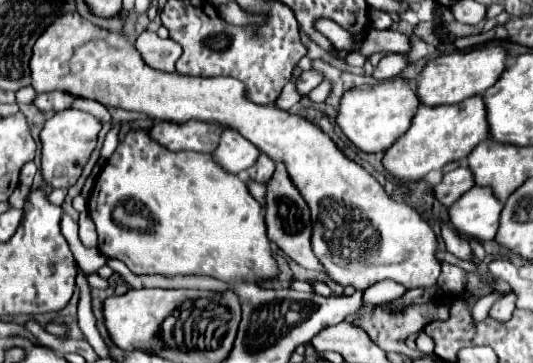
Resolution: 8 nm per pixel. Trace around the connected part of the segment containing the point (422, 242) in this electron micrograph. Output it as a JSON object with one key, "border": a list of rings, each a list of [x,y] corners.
{"border":[[[62,28],[62,42],[60,38],[56,38],[56,42],[46,42],[46,52],[56,50],[56,48],[60,50],[60,54],[44,54],[44,44],[40,40],[36,40],[34,44],[32,58],[30,58],[30,76],[32,76],[32,88],[36,92],[60,90],[78,98],[96,100],[104,106],[136,110],[154,120],[170,120],[170,122],[182,124],[194,118],[202,122],[216,122],[216,124],[232,126],[246,140],[258,146],[260,152],[268,154],[274,162],[284,162],[290,178],[294,180],[296,188],[300,190],[300,194],[306,198],[310,206],[312,224],[314,224],[312,248],[318,260],[326,266],[330,280],[342,286],[354,284],[356,290],[364,290],[386,278],[392,278],[404,284],[406,288],[434,286],[438,282],[440,262],[434,256],[438,242],[436,242],[432,228],[420,218],[420,214],[414,208],[410,208],[404,202],[394,202],[378,184],[378,180],[360,164],[350,160],[316,122],[300,114],[290,114],[286,110],[280,110],[278,106],[254,104],[252,100],[248,100],[244,82],[234,80],[234,78],[226,78],[226,76],[192,78],[192,76],[182,76],[178,72],[154,70],[148,64],[144,64],[144,60],[140,58],[140,52],[120,32],[114,34],[110,30],[104,30],[104,38],[94,38],[86,44],[68,46],[68,28]]]}

